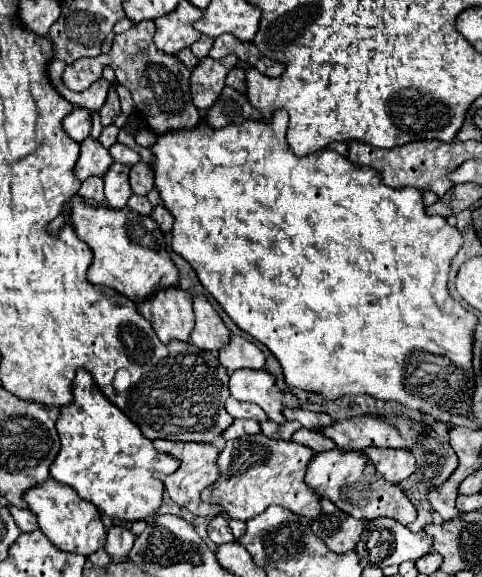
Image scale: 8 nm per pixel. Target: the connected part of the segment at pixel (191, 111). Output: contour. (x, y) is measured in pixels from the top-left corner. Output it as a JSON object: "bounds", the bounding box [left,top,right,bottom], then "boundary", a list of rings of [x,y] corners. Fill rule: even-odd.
{"bounds":[63,20,201,134],"boundary":[[[143,20],[129,28],[123,34],[117,34],[113,40],[113,46],[107,54],[101,54],[97,58],[79,58],[71,62],[63,72],[63,82],[73,92],[87,90],[95,80],[103,76],[103,68],[111,66],[117,74],[119,84],[127,86],[133,102],[137,106],[139,116],[159,134],[165,134],[169,130],[179,128],[193,128],[199,124],[201,114],[191,102],[189,96],[189,70],[181,64],[181,60],[173,54],[165,54],[153,44],[155,24],[153,20]]]}

